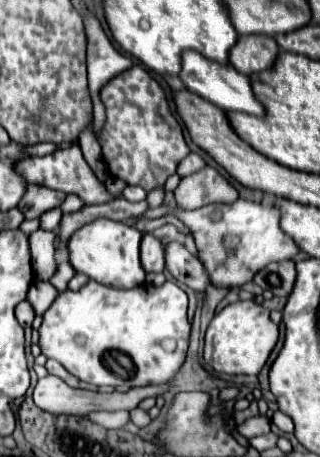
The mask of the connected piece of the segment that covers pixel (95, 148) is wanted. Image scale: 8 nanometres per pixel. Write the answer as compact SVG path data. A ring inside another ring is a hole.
M93 121L85 127L85 133L81 133L79 137L79 145L81 145L81 151L85 155L85 161L89 163L89 167L95 171L95 175L105 181L109 175L107 175L107 169L103 165L103 159L101 159L101 147L97 143L97 137L93 133Z

